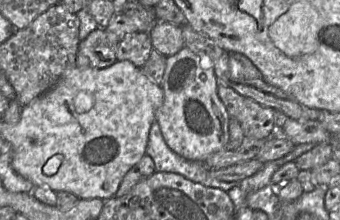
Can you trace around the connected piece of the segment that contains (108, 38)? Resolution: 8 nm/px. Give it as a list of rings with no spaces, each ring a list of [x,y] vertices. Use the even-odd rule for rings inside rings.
[[[98,27],[80,41],[75,66],[107,68],[117,61],[120,40],[115,34]]]

